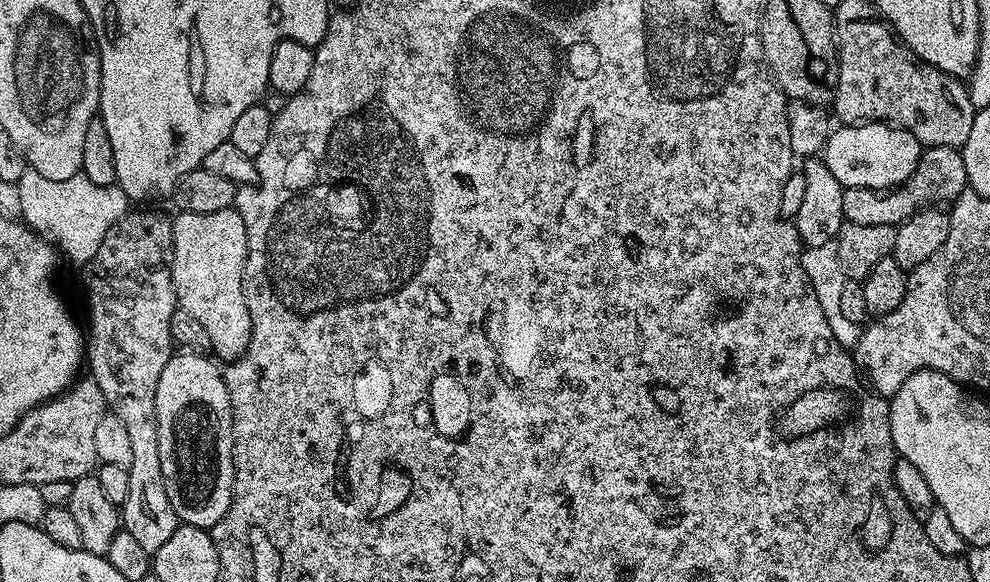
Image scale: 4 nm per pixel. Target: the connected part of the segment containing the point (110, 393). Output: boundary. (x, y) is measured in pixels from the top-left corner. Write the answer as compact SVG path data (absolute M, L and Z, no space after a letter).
M136 212L129 213L114 224L102 238L102 246L98 246L98 254L90 258L88 263L83 265L80 280L84 283L84 300L88 303L88 328L86 324L86 368L89 368L91 379L95 380L98 390L102 390L107 411L117 416L126 425L126 431L130 437L132 461L128 467L130 474L130 491L126 494L126 502L122 505L122 528L129 532L135 540L149 554L157 552L158 549L174 534L178 523L174 506L170 506L170 498L166 498L166 482L162 478L162 458L158 458L158 418L156 417L156 395L158 394L158 378L162 378L162 370L166 370L166 362L174 355L172 348L172 315L177 315L178 305L176 303L176 291L172 281L172 259L174 258L174 234L173 219L170 216L158 212Z

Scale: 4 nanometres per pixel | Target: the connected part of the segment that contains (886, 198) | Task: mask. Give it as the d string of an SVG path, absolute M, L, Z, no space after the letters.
M950 146L924 148L918 158L918 166L914 166L914 174L910 174L910 178L898 187L884 190L862 186L846 188L842 194L842 214L847 223L858 226L899 226L924 208L956 201L967 188L966 162L961 149Z

